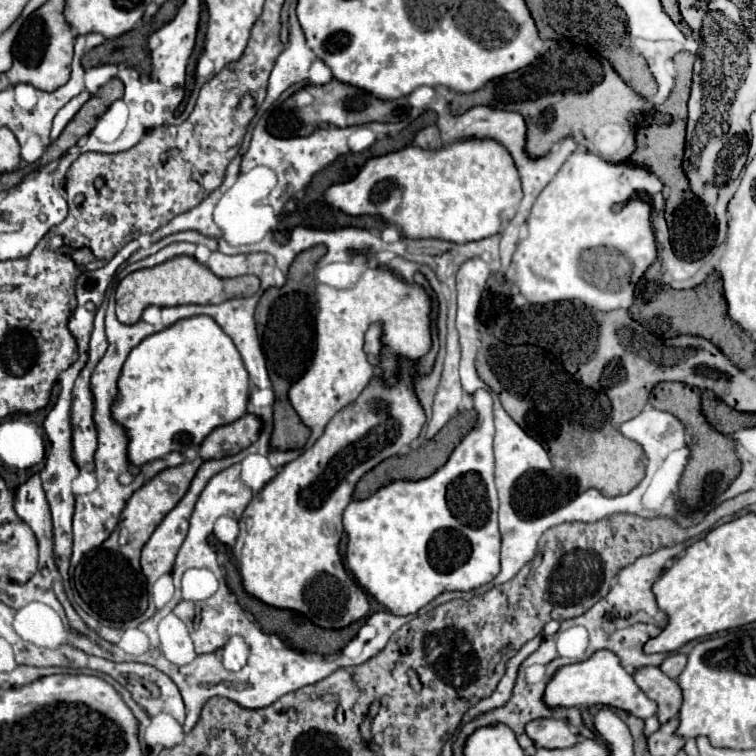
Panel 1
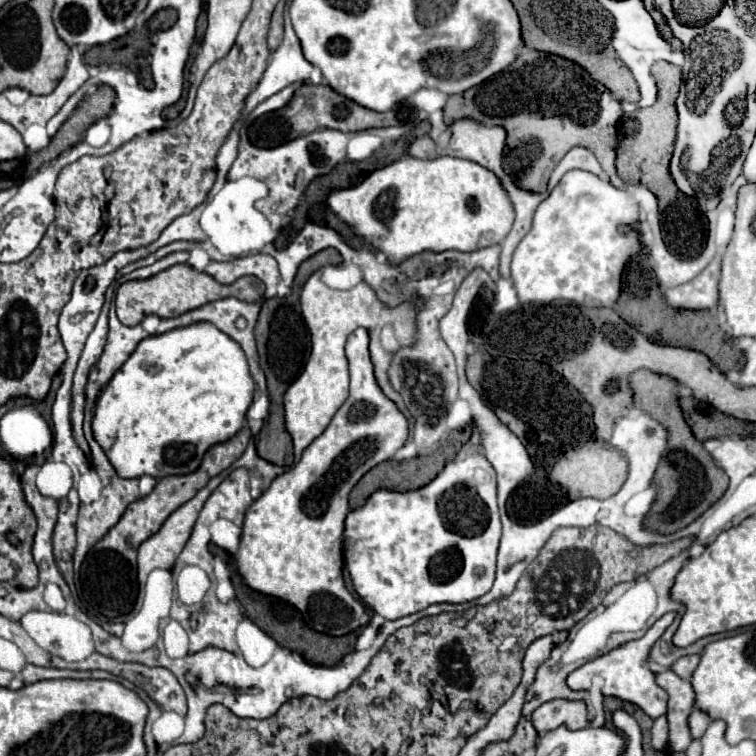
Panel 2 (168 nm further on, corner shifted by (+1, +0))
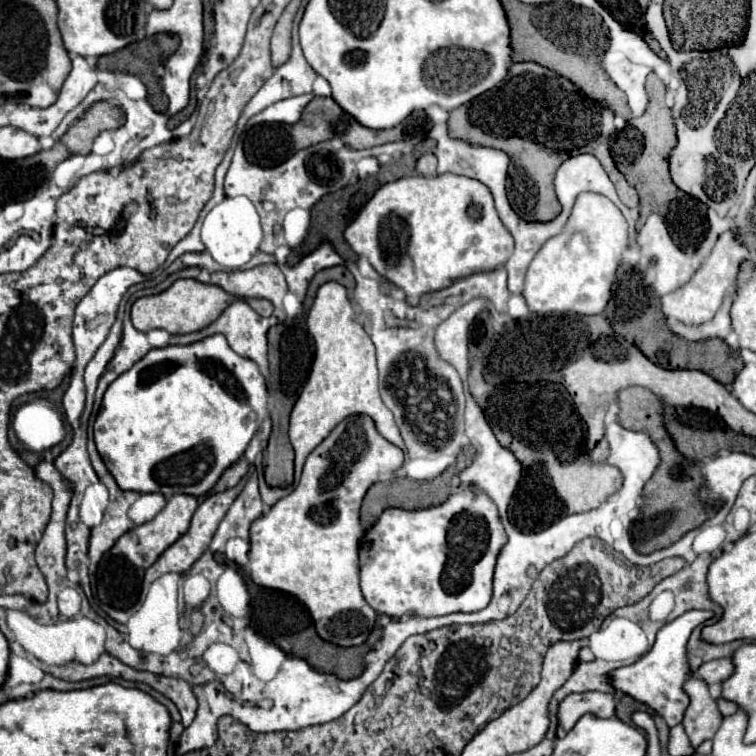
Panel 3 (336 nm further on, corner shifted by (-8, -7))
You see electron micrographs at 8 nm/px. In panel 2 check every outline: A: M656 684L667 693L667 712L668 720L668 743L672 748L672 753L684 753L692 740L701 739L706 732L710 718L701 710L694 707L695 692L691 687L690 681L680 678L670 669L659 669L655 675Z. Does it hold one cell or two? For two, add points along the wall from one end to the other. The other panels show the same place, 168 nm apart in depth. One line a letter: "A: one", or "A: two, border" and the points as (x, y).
A: two, border (695, 708), (687, 716), (688, 732), (692, 739)

